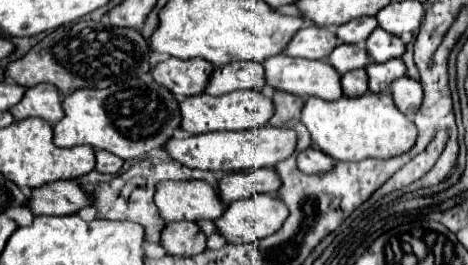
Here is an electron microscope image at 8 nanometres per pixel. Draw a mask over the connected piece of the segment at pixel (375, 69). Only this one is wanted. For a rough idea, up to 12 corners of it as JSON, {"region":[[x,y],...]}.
{"region":[[400,58],[370,64],[368,86],[388,92],[390,82],[406,74]]}

